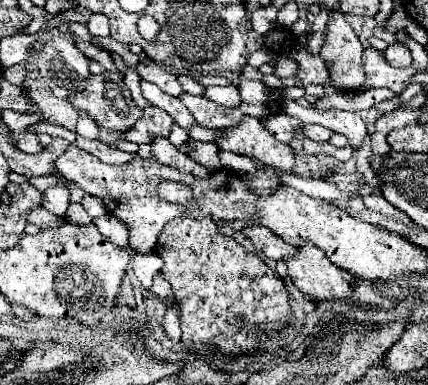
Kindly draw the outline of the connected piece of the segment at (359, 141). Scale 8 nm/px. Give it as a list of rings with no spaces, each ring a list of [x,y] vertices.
[[[291,99],[283,101],[283,110],[292,117],[303,119],[305,123],[315,123],[315,125],[321,125],[321,127],[327,127],[335,133],[345,135],[353,149],[359,149],[363,145],[365,135],[367,135],[365,123],[355,113],[347,113],[347,111],[325,111],[325,113],[321,113],[312,107],[304,108]]]

